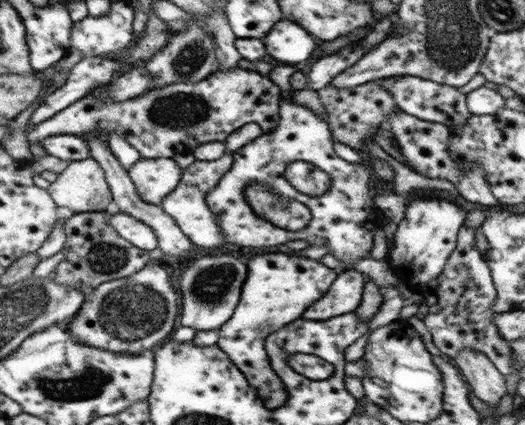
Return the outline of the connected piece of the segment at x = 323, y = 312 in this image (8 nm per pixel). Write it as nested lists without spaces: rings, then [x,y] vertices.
[[[346,269],[337,275],[330,289],[316,301],[316,305],[311,305],[312,309],[306,309],[302,317],[314,321],[326,321],[354,312],[360,305],[363,287],[363,274],[355,269]]]

